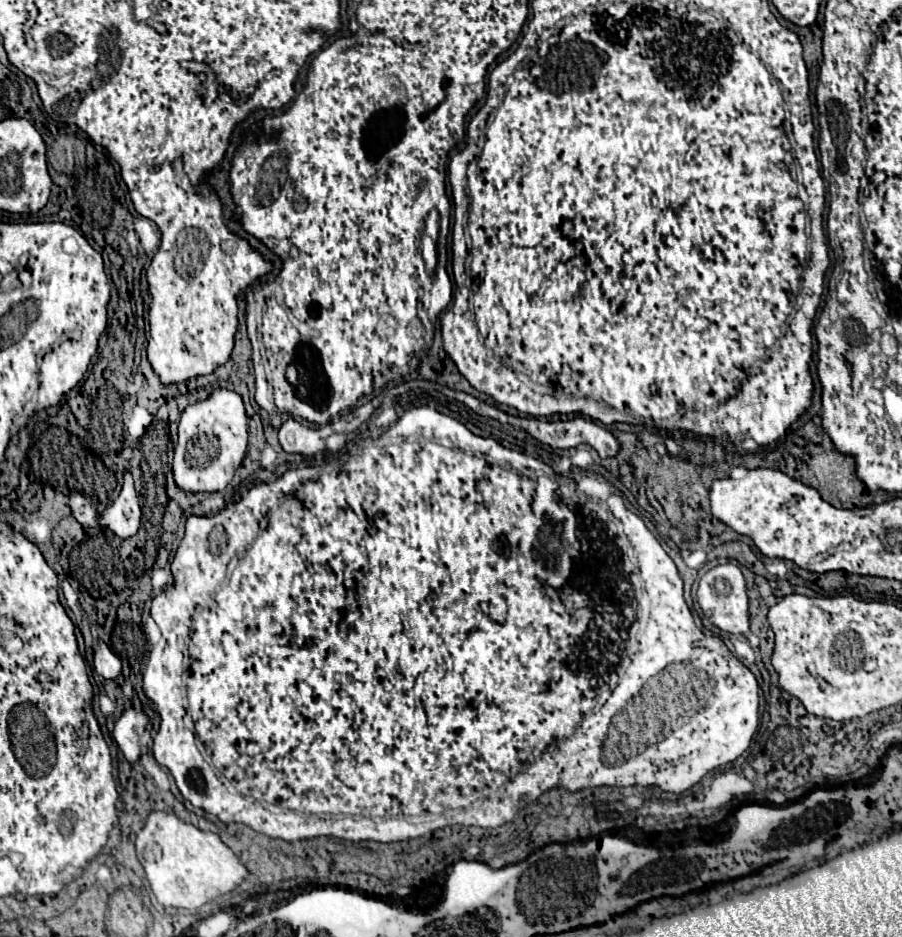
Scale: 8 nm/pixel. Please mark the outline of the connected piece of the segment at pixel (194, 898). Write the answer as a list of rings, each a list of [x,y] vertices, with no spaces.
[[[151,811],[135,845],[151,891],[163,907],[197,911],[201,905],[235,891],[247,877],[245,865],[219,839],[219,835],[187,825],[171,813]]]

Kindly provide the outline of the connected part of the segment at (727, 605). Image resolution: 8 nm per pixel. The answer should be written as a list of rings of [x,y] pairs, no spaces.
[[[723,563],[709,569],[697,587],[697,603],[703,615],[725,633],[747,633],[749,631],[749,607],[747,607],[747,587],[741,569],[735,563]]]

